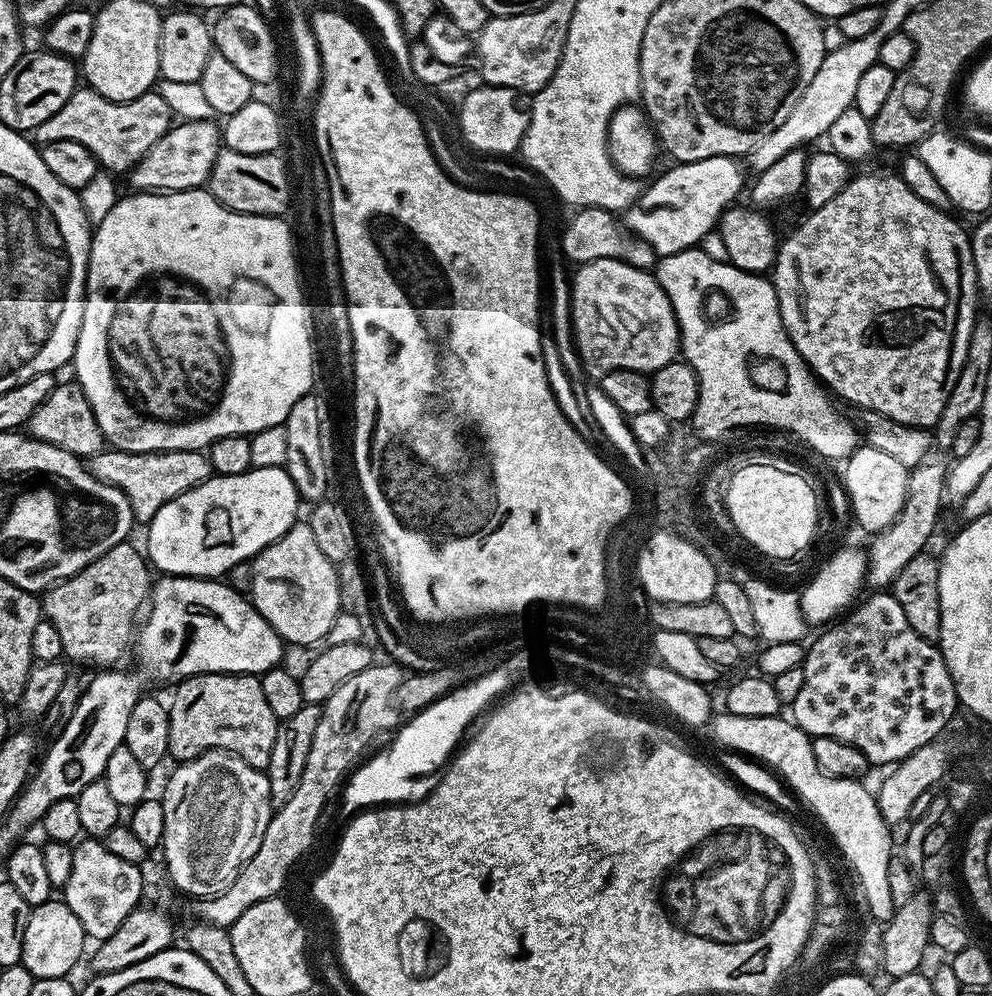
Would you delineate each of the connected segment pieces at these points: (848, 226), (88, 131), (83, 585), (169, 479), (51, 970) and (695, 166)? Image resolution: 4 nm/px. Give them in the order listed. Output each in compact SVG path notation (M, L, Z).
M868 172L865 176L853 175L848 185L834 198L830 198L826 206L811 209L807 214L809 216L785 240L783 237L779 241L776 262L770 272L788 337L792 339L798 354L807 362L821 385L827 386L833 393L836 391L842 399L856 404L857 409L869 408L878 414L886 414L886 418L894 418L894 422L931 429L946 406L946 398L950 398L949 388L938 392L942 370L946 366L948 336L958 298L958 268L950 236L961 236L966 231L965 225L959 224L954 217L947 216L949 213L945 209L930 206L930 202L922 202L922 198L918 198L918 194L914 194L914 190L910 190L906 182L900 180L899 175L883 176L880 172Z
M80 86L58 114L50 114L42 126L35 128L34 140L40 146L63 140L82 142L101 169L128 174L173 124L172 110L156 90L144 92L133 100L114 102L90 87Z
M132 542L110 546L110 550L106 550L106 554L102 554L102 558L94 558L94 562L90 562L90 566L78 570L78 574L74 574L70 578L60 580L43 593L42 616L43 619L49 620L54 626L54 630L58 630L58 634L62 638L64 656L69 661L77 660L80 664L100 664L96 666L116 666L119 665L116 663L127 652L129 655L130 649L133 647L134 629L137 627L138 617L149 599L153 583L154 576L150 571L149 561L141 549L139 552Z
M105 450L91 457L90 471L102 482L122 490L137 521L147 522L178 494L206 482L214 474L209 453L204 450L177 452L118 452Z
M53 898L47 900L45 904L35 905L29 911L20 958L24 968L30 970L30 974L37 980L64 978L79 962L80 955L84 952L84 943L86 943L84 927L82 922L78 922L74 910L70 910L70 906L64 903L63 899Z
M730 156L702 158L698 162L673 163L652 185L641 191L638 199L623 213L622 220L627 231L633 232L636 240L645 240L656 252L657 257L678 254L687 248L699 245L700 240L719 225L727 208L737 203L736 195L744 188L744 172L741 161Z

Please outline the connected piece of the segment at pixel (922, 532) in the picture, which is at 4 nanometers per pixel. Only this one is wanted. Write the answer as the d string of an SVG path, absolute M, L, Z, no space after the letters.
M925 462L909 471L906 502L900 511L900 519L871 537L872 545L866 548L868 557L866 580L869 585L873 584L871 586L873 589L887 589L894 582L894 578L898 578L898 570L902 570L902 566L906 566L910 558L914 558L929 547L928 539L931 538L936 522L940 518L940 507L946 504L945 465L932 463Z

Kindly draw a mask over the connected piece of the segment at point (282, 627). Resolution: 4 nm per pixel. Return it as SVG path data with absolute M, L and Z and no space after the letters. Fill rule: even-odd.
M306 522L293 524L282 538L278 538L270 546L266 546L251 561L252 578L250 581L250 599L252 604L270 622L270 626L280 635L280 639L289 645L298 646L318 643L324 638L335 624L335 618L341 613L340 599L338 598L337 565L322 554L318 542L314 542L314 533Z

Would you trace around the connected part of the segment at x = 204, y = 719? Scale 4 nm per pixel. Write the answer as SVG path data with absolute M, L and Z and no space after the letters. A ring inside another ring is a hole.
M204 672L179 681L175 688L168 710L168 756L174 758L173 761L193 760L203 752L215 750L233 752L250 766L267 769L278 721L262 695L259 675Z

